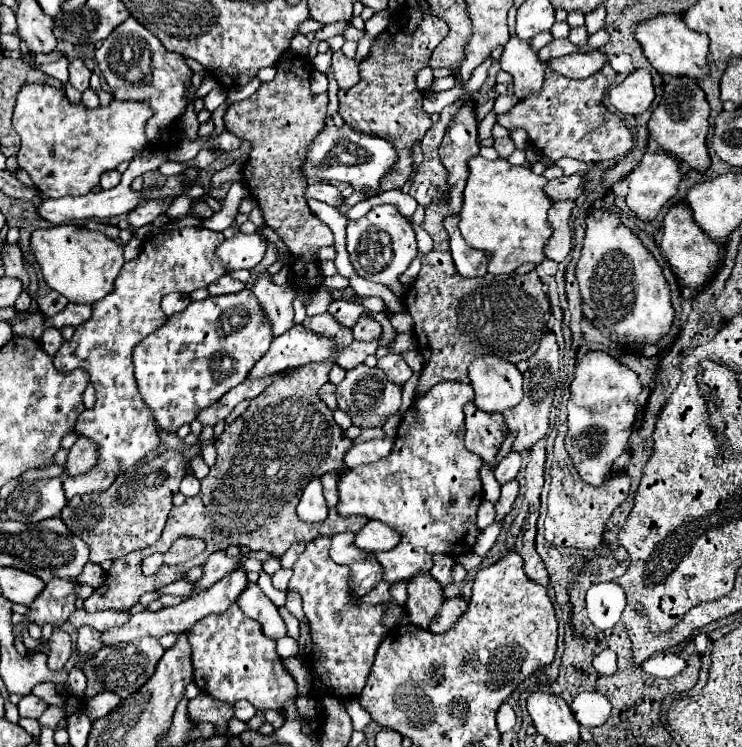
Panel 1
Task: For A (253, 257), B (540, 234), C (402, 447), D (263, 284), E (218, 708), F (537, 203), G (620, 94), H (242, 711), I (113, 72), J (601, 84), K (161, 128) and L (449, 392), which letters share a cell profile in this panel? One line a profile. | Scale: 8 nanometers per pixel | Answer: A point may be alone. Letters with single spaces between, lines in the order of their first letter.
A
B F
C L
D
E
G
H
I K
J

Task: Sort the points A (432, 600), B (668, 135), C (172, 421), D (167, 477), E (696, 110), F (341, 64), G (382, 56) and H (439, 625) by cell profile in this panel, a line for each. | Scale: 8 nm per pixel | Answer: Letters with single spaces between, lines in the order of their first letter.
A
B E
C
D
F
G
H

